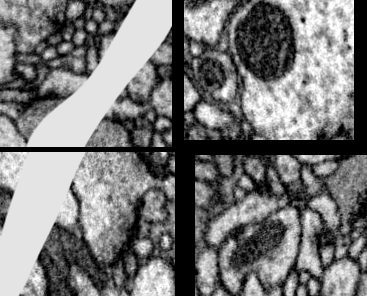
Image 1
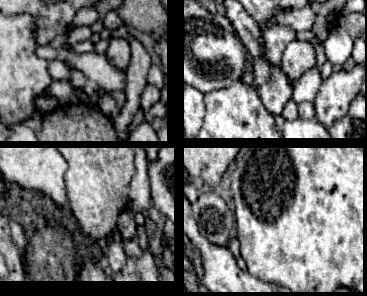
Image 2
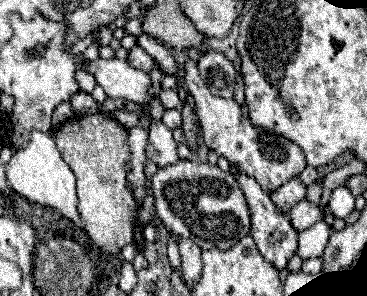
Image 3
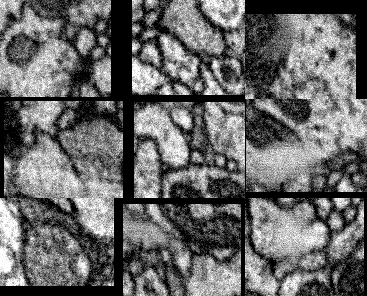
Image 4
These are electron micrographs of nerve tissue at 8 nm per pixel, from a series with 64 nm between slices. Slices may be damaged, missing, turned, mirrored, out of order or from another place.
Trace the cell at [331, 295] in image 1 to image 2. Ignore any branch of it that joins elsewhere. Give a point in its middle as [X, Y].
[332, 102]

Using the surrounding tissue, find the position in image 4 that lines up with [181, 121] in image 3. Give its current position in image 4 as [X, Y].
[192, 124]

